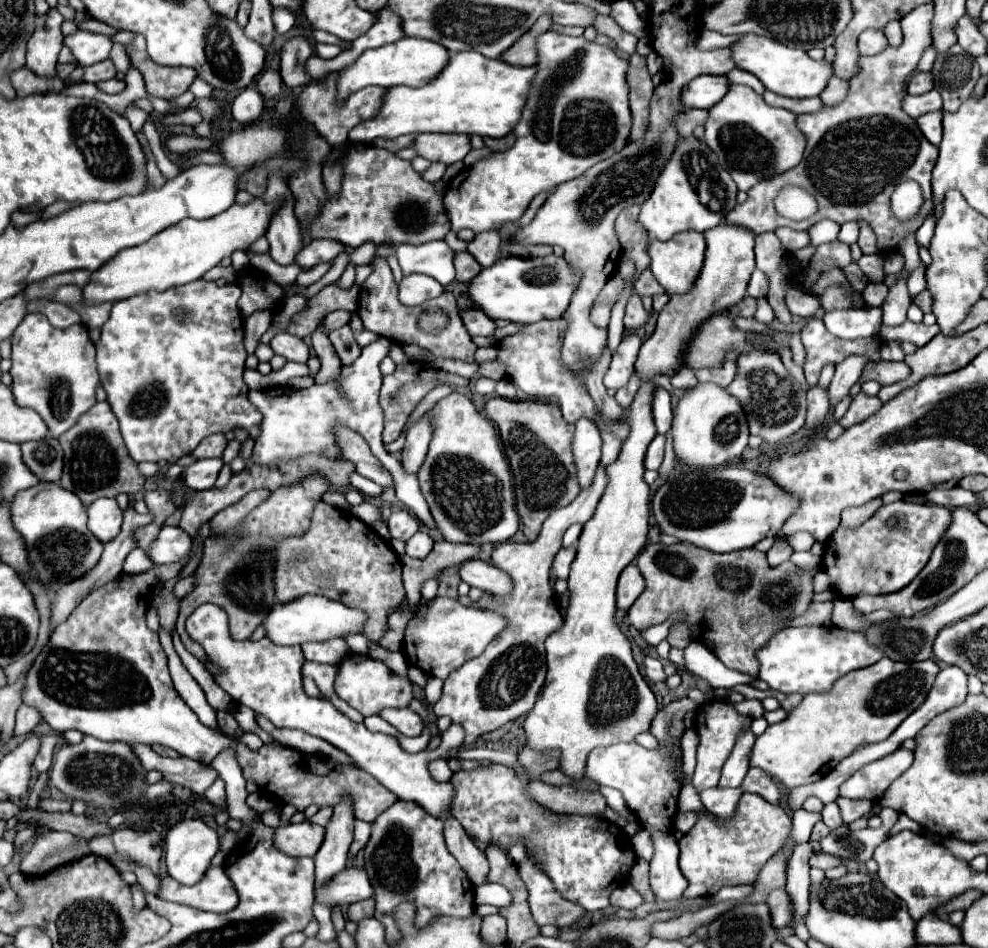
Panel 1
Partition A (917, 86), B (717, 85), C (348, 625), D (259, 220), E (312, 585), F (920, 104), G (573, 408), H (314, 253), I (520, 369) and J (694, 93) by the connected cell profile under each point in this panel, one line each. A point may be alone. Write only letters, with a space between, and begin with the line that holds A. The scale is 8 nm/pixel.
A
B J
C
D
E
F
G I
H

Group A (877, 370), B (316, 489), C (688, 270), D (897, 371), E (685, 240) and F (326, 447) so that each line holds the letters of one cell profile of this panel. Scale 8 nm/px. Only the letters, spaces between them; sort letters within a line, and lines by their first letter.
A D
B
C E
F

